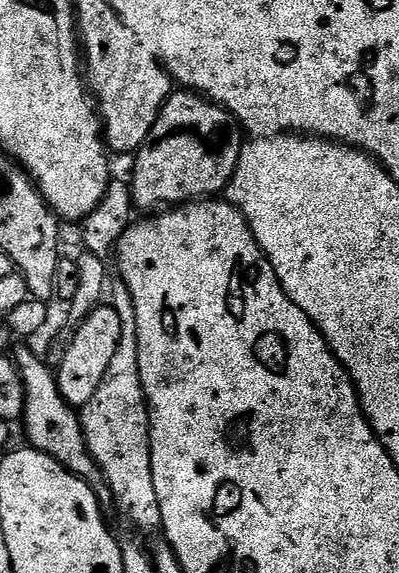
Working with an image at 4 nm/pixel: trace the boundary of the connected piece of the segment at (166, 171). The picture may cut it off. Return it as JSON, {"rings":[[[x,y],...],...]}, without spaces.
{"rings":[[[197,92],[171,93],[158,113],[152,132],[146,137],[146,143],[136,151],[133,159],[132,193],[135,207],[139,211],[146,210],[142,212],[158,212],[163,208],[181,206],[195,200],[210,200],[221,195],[238,167],[238,157],[243,145],[244,134],[237,118],[233,118],[223,106],[216,105]]]}

